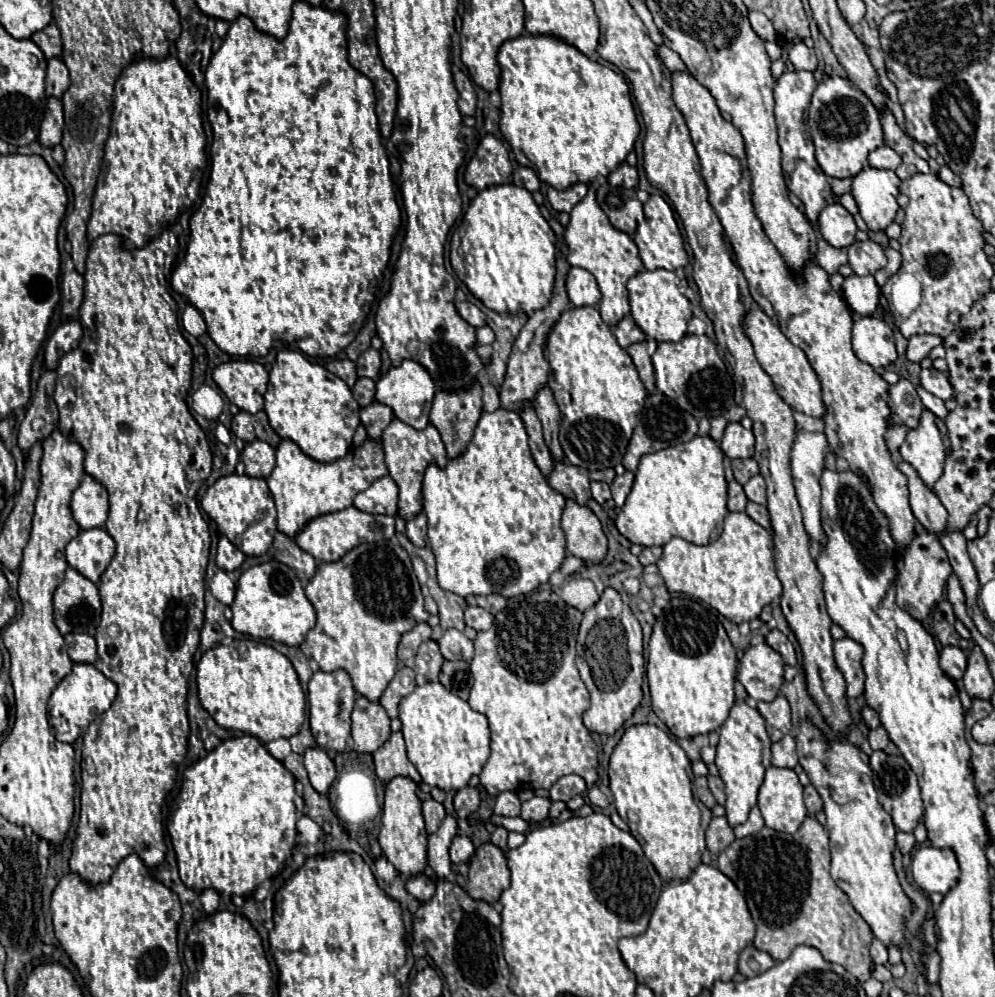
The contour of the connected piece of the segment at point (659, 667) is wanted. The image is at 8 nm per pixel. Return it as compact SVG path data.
M687 595L671 597L663 615L657 617L649 641L647 681L655 715L679 739L685 739L685 735L695 737L697 733L707 735L717 731L735 703L735 675L735 647L731 645L717 611Z

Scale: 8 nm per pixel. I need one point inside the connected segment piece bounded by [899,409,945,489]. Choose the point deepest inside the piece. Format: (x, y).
(923, 447)

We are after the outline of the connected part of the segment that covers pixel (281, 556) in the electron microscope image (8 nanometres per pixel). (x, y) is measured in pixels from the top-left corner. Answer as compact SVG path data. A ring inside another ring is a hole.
M277 533L273 547L275 547L275 559L289 565L303 583L307 583L309 577L313 577L317 561L307 551L303 551L289 535Z

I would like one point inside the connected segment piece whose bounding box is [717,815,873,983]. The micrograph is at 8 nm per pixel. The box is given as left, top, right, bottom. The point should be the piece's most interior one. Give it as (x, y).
(785, 878)

